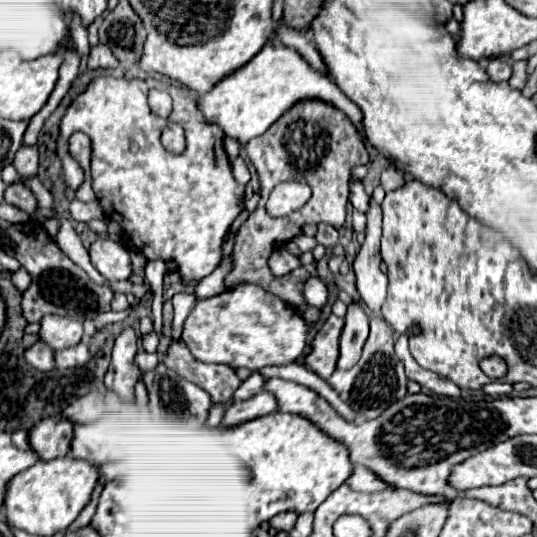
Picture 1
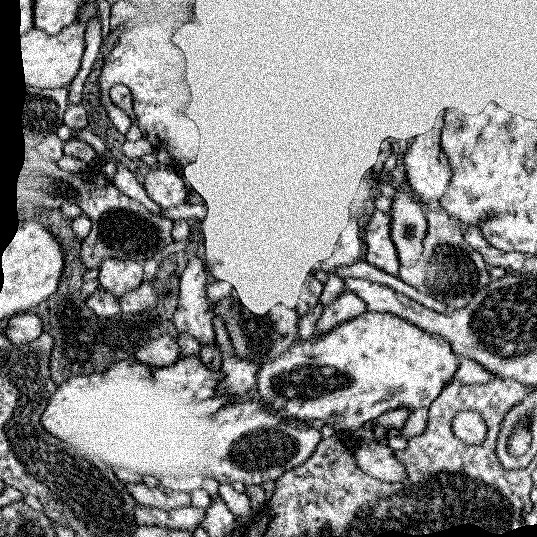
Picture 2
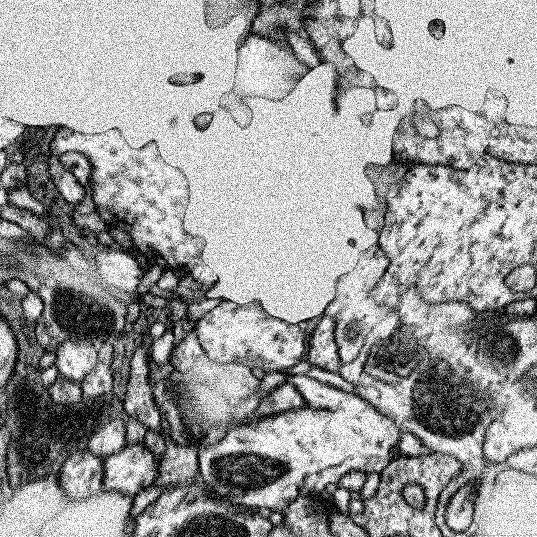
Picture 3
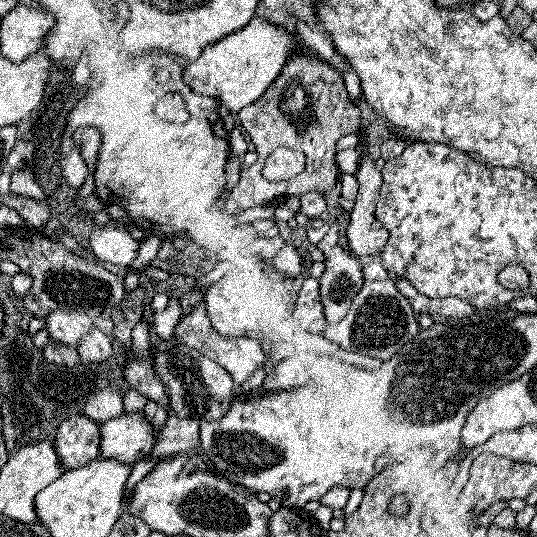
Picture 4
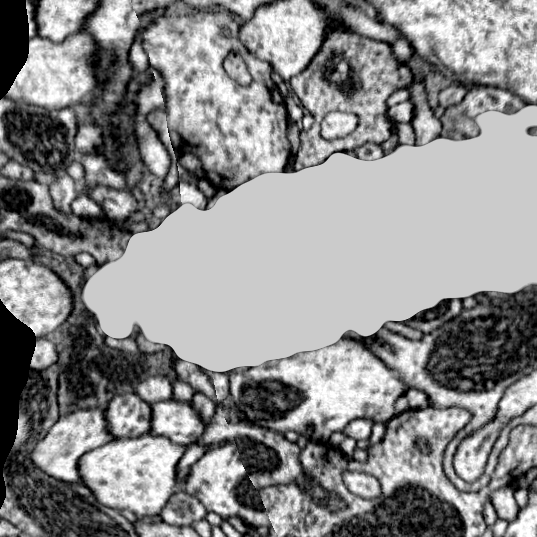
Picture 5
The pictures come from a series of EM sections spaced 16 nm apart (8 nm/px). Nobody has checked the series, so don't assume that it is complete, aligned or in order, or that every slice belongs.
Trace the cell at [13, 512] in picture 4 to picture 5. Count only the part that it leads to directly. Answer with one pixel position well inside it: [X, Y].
[58, 454]

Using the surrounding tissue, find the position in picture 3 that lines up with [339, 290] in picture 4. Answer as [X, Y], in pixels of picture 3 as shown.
[353, 329]

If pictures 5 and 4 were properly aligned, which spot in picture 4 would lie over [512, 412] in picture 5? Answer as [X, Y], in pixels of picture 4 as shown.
[473, 441]

